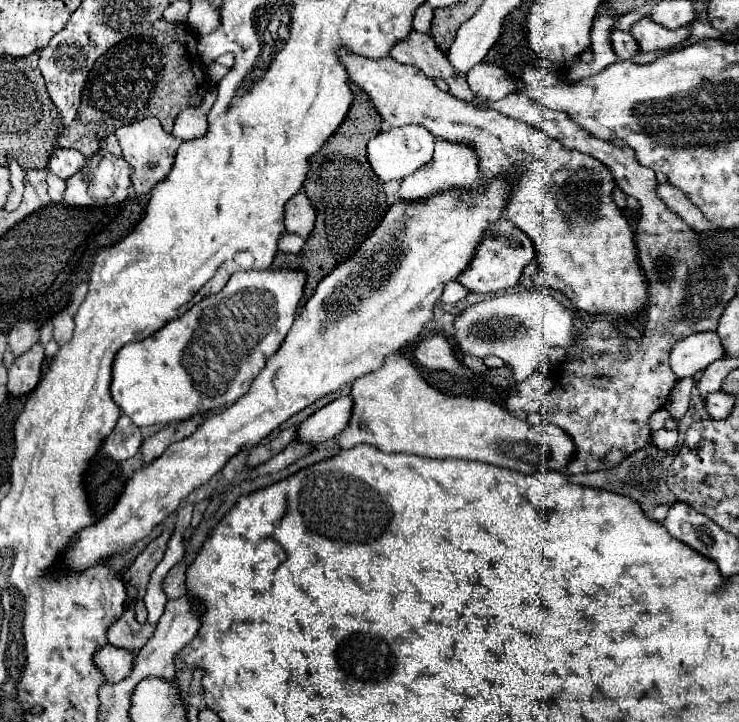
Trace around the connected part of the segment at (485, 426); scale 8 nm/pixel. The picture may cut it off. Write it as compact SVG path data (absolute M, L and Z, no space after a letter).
M387 355L383 367L351 383L353 413L349 425L335 437L341 449L369 443L383 453L413 453L431 459L481 461L519 473L545 469L563 471L575 447L555 425L529 425L489 399L449 397L433 389L401 355Z

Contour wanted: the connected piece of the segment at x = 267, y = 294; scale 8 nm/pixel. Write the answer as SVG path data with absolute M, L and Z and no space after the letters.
M289 269L235 273L225 285L223 293L203 299L183 317L169 321L155 335L139 343L127 343L119 351L113 363L113 383L111 383L111 395L115 403L139 427L179 423L197 413L233 405L239 397L243 397L249 391L253 379L265 367L263 355L265 359L271 357L279 349L279 337L281 343L287 337L297 317L297 305L303 295L303 285L305 285L303 273L291 273Z

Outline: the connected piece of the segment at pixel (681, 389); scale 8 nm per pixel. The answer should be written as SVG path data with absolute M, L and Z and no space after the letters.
M679 379L675 387L669 393L669 399L665 403L665 409L671 413L671 417L679 423L689 407L689 395L691 395L693 379Z

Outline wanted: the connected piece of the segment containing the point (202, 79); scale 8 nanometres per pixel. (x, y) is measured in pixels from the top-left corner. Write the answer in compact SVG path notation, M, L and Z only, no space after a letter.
M159 19L147 33L129 37L99 57L85 83L77 119L59 133L59 147L75 147L85 157L91 157L97 153L101 139L121 125L145 117L157 117L169 133L175 117L183 109L199 105L205 89L207 75L197 53L197 33L187 23L177 25Z

